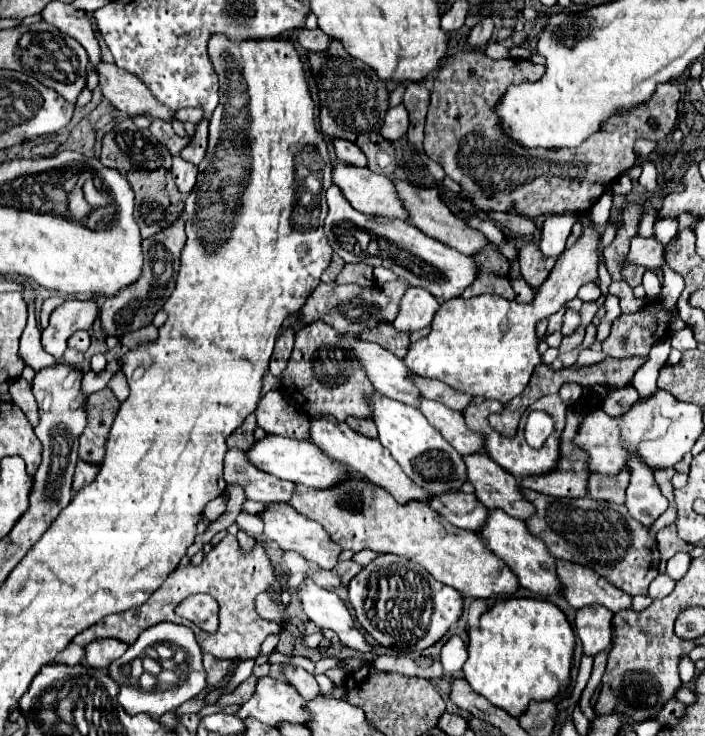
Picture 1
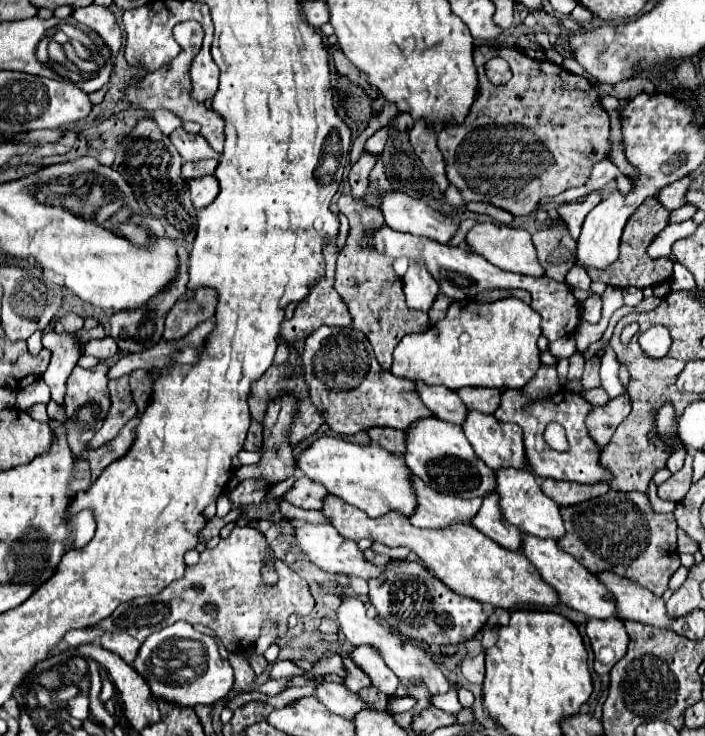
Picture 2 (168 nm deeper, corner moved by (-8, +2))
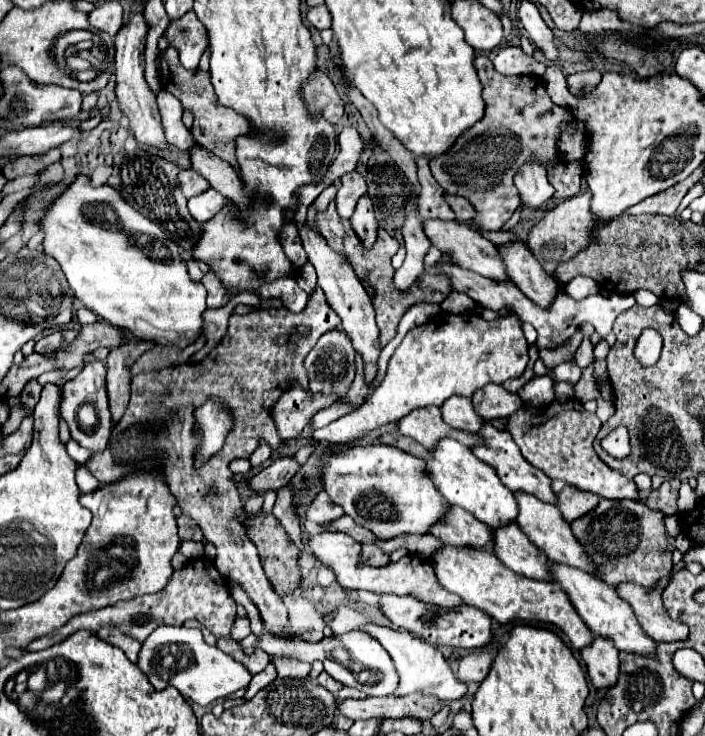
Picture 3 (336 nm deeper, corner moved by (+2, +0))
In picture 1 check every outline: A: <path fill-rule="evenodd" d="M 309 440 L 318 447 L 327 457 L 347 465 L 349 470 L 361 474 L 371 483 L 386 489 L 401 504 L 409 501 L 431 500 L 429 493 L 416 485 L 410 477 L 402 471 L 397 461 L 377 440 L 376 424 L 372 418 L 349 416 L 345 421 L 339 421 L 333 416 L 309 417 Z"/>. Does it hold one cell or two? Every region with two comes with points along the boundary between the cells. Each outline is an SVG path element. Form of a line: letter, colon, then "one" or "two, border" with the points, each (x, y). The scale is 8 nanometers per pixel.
A: two, border (345, 421), (356, 431), (376, 438)

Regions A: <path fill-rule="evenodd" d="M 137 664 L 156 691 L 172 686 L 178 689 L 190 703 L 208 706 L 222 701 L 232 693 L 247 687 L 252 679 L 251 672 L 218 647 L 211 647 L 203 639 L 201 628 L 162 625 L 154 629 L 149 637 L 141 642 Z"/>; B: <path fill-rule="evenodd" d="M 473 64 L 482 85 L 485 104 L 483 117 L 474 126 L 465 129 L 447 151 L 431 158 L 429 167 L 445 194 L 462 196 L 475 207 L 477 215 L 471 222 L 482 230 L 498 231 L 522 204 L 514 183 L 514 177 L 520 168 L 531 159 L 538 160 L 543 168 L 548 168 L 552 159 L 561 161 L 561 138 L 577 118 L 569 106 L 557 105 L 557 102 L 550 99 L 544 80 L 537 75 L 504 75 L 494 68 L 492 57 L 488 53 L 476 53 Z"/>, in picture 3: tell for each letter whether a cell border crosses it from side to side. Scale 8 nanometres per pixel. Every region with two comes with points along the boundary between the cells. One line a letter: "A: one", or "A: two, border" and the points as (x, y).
A: one
B: one

